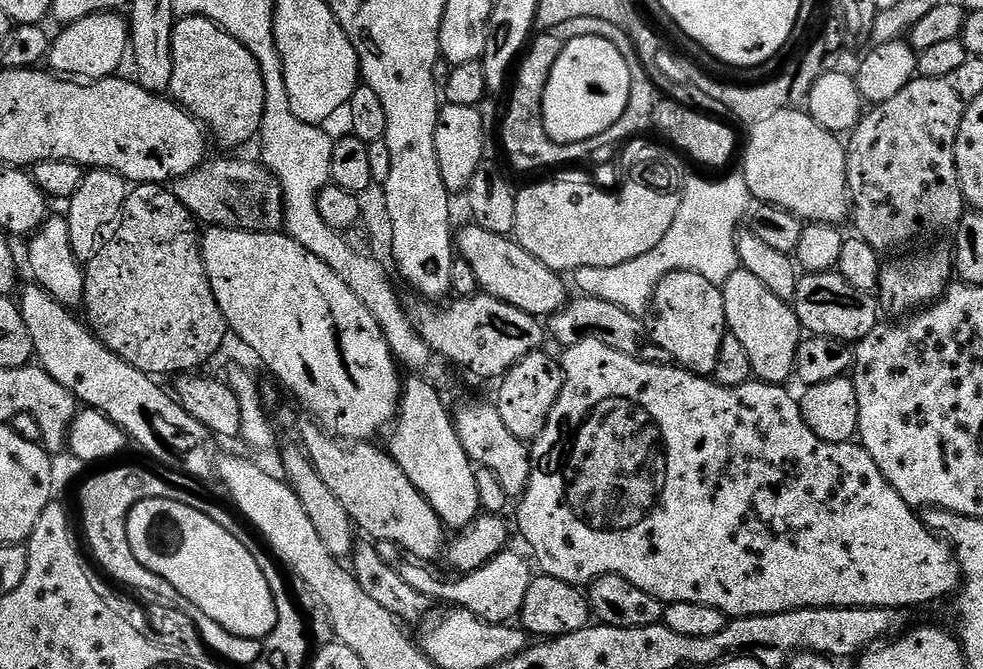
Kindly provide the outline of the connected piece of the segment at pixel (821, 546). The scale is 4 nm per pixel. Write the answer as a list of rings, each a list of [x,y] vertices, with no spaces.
[[[583,340],[577,344],[570,344],[565,347],[564,357],[562,359],[564,366],[564,385],[558,394],[558,402],[554,402],[554,410],[550,410],[550,418],[542,430],[542,434],[531,445],[532,454],[532,474],[528,479],[528,487],[525,488],[523,496],[519,497],[516,508],[516,524],[520,527],[520,532],[524,535],[526,543],[532,547],[532,552],[536,555],[536,560],[540,563],[539,571],[546,576],[553,576],[562,582],[570,582],[577,586],[587,586],[599,576],[621,576],[626,578],[638,590],[650,594],[656,600],[663,602],[665,605],[674,602],[694,602],[702,606],[714,606],[722,610],[725,616],[729,618],[739,618],[741,616],[765,616],[766,614],[778,614],[787,612],[790,608],[907,608],[911,609],[912,604],[928,604],[931,600],[936,600],[943,594],[944,588],[955,589],[959,585],[962,577],[960,566],[956,563],[955,555],[945,541],[941,540],[923,519],[920,520],[912,505],[907,504],[901,496],[893,490],[888,484],[888,480],[874,466],[868,451],[859,443],[849,442],[846,444],[831,444],[822,442],[810,426],[802,418],[800,401],[794,395],[791,396],[787,387],[778,384],[765,384],[755,378],[748,383],[731,388],[716,383],[715,379],[698,376],[694,372],[688,371],[687,368],[679,366],[669,366],[664,362],[645,362],[643,359],[627,356],[621,352],[615,352],[610,346],[606,346],[597,340]]]

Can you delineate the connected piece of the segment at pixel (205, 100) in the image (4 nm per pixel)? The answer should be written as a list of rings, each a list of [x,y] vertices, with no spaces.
[[[185,16],[177,19],[176,29],[172,35],[172,53],[174,78],[170,89],[171,99],[185,108],[194,119],[200,121],[211,135],[213,132],[222,147],[240,148],[247,140],[255,141],[264,117],[266,90],[264,75],[254,54],[250,54],[250,50],[246,50],[242,42],[238,42],[229,32],[225,32],[205,16]]]

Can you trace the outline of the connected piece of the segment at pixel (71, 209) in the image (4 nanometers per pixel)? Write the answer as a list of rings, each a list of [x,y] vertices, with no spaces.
[[[106,168],[89,171],[78,190],[67,201],[66,219],[70,230],[70,246],[74,250],[77,260],[87,262],[92,260],[102,250],[102,246],[114,234],[120,225],[120,215],[130,191],[129,181],[119,176],[117,172],[110,172]]]

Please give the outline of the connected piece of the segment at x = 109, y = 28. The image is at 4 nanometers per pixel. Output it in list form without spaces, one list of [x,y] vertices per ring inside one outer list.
[[[119,11],[90,14],[90,18],[82,18],[73,24],[63,25],[59,31],[60,33],[57,36],[55,33],[54,39],[51,41],[46,64],[53,73],[65,78],[79,78],[84,82],[105,80],[107,76],[117,75],[121,71],[119,68],[129,59],[128,21]]]

